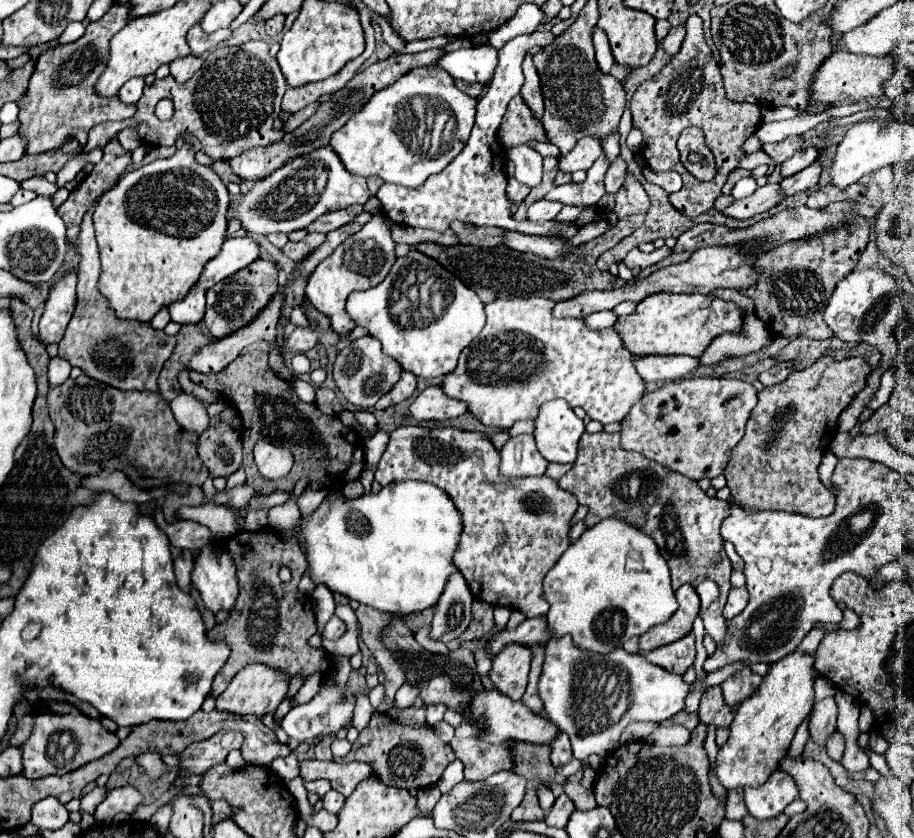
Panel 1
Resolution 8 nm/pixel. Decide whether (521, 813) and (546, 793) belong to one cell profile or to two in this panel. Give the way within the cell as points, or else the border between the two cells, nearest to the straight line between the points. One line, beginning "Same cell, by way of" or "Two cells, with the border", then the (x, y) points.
Two cells, with the border (535, 789), (539, 799), (540, 807), (542, 807), (542, 809), (545, 812), (547, 812)

